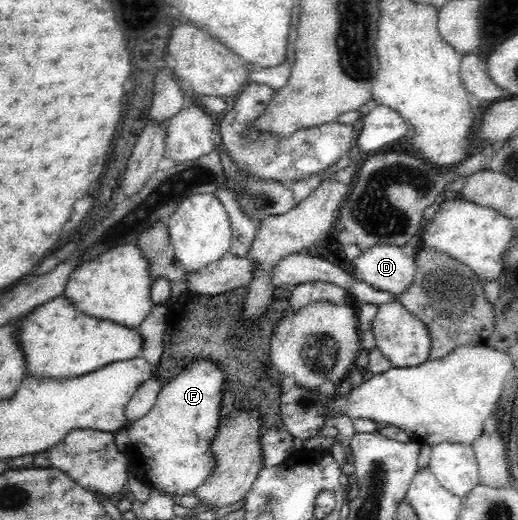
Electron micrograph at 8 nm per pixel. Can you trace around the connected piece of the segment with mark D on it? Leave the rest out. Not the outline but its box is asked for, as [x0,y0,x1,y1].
[351,243,415,299]

